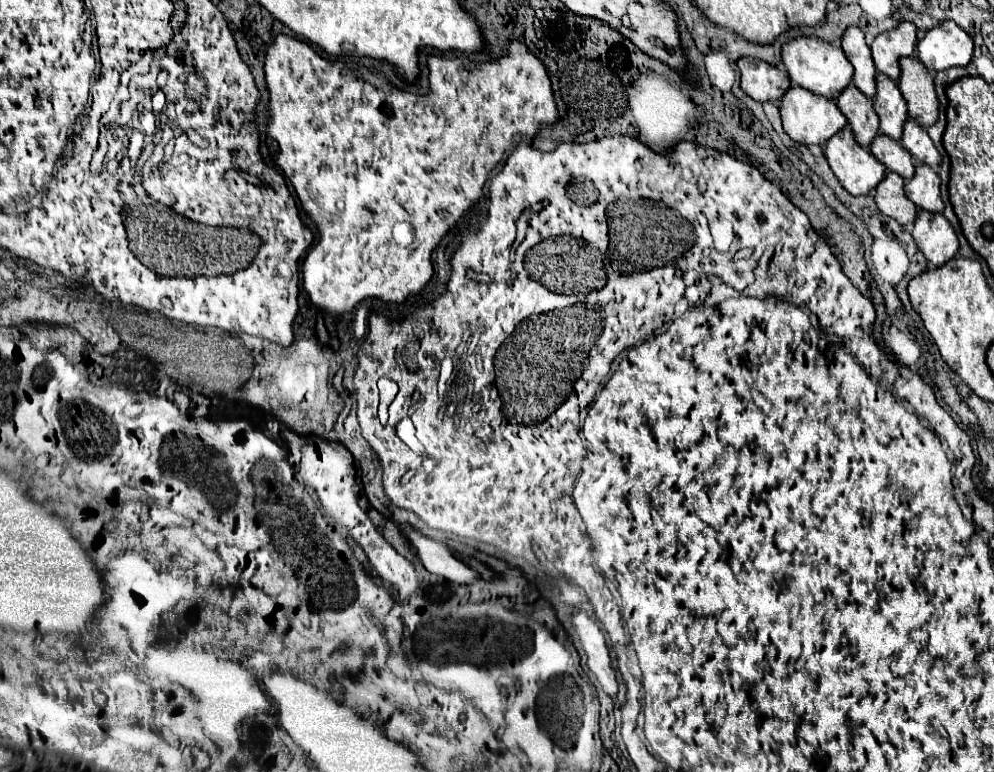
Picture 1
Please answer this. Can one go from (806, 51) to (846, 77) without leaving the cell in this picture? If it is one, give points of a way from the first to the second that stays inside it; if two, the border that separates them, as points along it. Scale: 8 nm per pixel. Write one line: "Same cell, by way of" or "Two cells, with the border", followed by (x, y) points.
Same cell, by way of (827, 67)

